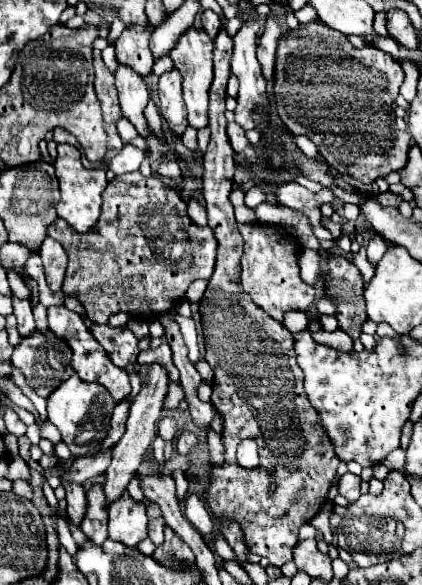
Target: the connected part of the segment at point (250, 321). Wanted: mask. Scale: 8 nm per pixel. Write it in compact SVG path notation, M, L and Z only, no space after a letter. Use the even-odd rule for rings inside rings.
M222 16L220 34L214 40L214 82L210 88L210 144L204 154L204 174L202 174L202 194L206 200L208 210L208 226L214 230L218 238L218 260L214 276L208 282L208 288L204 292L204 298L200 300L200 316L202 316L202 332L206 340L206 362L214 370L214 382L212 382L212 404L216 410L224 416L224 446L226 446L226 464L222 468L208 464L210 470L210 486L206 492L206 502L212 508L214 520L220 522L222 518L236 520L242 530L246 544L250 552L264 556L270 560L272 566L284 566L292 560L292 550L298 542L298 528L306 524L310 518L314 518L320 508L326 502L326 494L330 490L330 482L334 478L334 472L338 468L338 458L334 456L332 444L328 436L322 432L318 414L314 412L312 404L306 400L304 392L304 376L296 364L296 352L292 348L292 334L276 320L272 320L262 308L258 308L250 296L240 288L240 258L244 240L238 232L238 222L234 218L234 208L228 200L228 194L232 190L232 178L234 178L234 150L230 146L228 134L226 134L226 84L230 78L230 58L234 50L232 38L226 34L226 18ZM244 438L254 438L258 442L258 454L260 454L260 466L246 470L236 462L236 446ZM274 480L276 492L274 496L268 496L268 486Z

